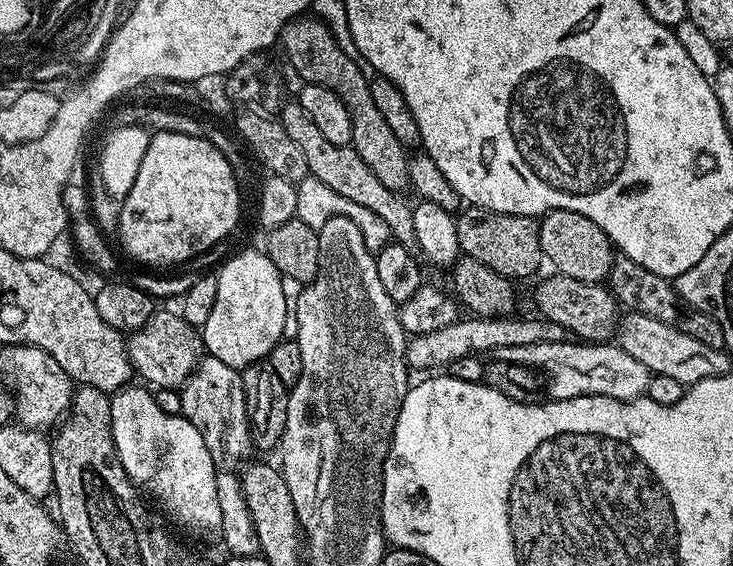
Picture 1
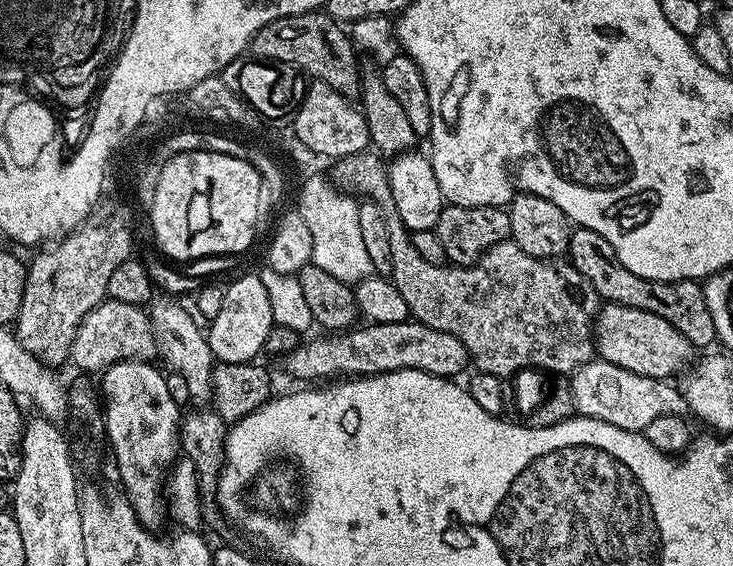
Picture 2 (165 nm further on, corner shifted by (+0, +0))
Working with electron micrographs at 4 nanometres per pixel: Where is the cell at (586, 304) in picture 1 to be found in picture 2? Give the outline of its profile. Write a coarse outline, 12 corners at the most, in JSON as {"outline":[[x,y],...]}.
{"outline":[[605,303],[594,352],[667,381],[694,360],[666,318]]}

